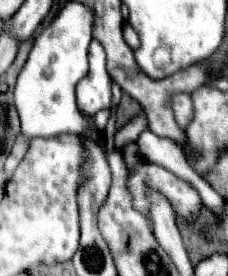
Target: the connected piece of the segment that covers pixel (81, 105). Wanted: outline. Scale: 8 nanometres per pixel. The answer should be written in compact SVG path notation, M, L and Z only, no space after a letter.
M92 40L88 52L90 70L76 84L76 104L82 116L94 116L98 110L110 106L110 76L106 72L106 54L98 40Z

